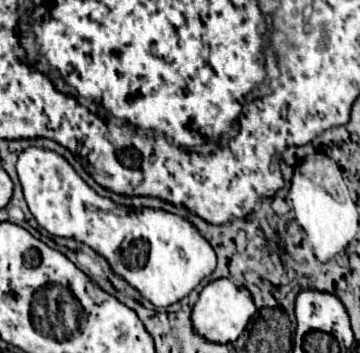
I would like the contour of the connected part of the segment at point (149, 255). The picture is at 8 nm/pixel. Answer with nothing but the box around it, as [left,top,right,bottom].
[17,146,217,308]

